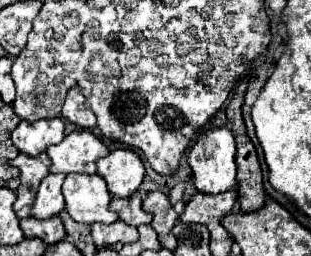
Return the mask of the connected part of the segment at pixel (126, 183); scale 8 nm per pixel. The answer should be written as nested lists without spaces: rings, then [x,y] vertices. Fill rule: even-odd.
[[[116,149],[96,161],[98,173],[108,183],[108,191],[118,197],[130,197],[144,179],[144,163],[130,149]]]

